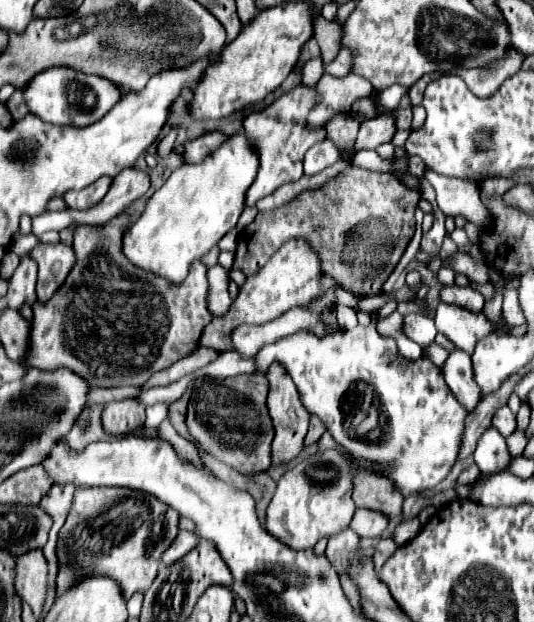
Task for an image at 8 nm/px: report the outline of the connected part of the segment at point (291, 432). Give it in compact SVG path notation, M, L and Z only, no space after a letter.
M273 363L269 367L269 371L267 371L267 379L269 379L267 409L269 409L269 415L273 419L273 427L275 427L273 463L271 465L279 465L279 463L291 461L303 449L303 439L305 439L307 427L309 427L309 411L305 409L305 405L301 405L301 393L297 393L297 389L295 389L297 385L289 377L289 373L285 373L283 365L275 365Z

